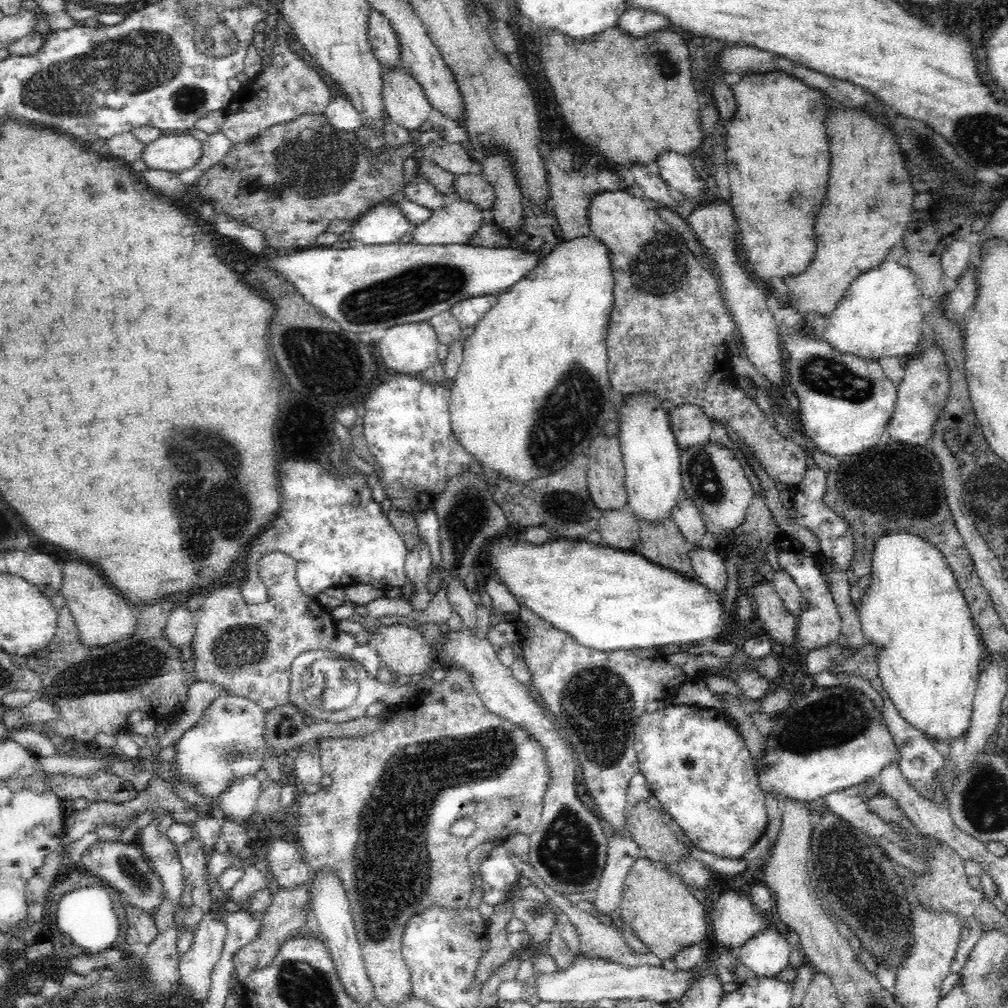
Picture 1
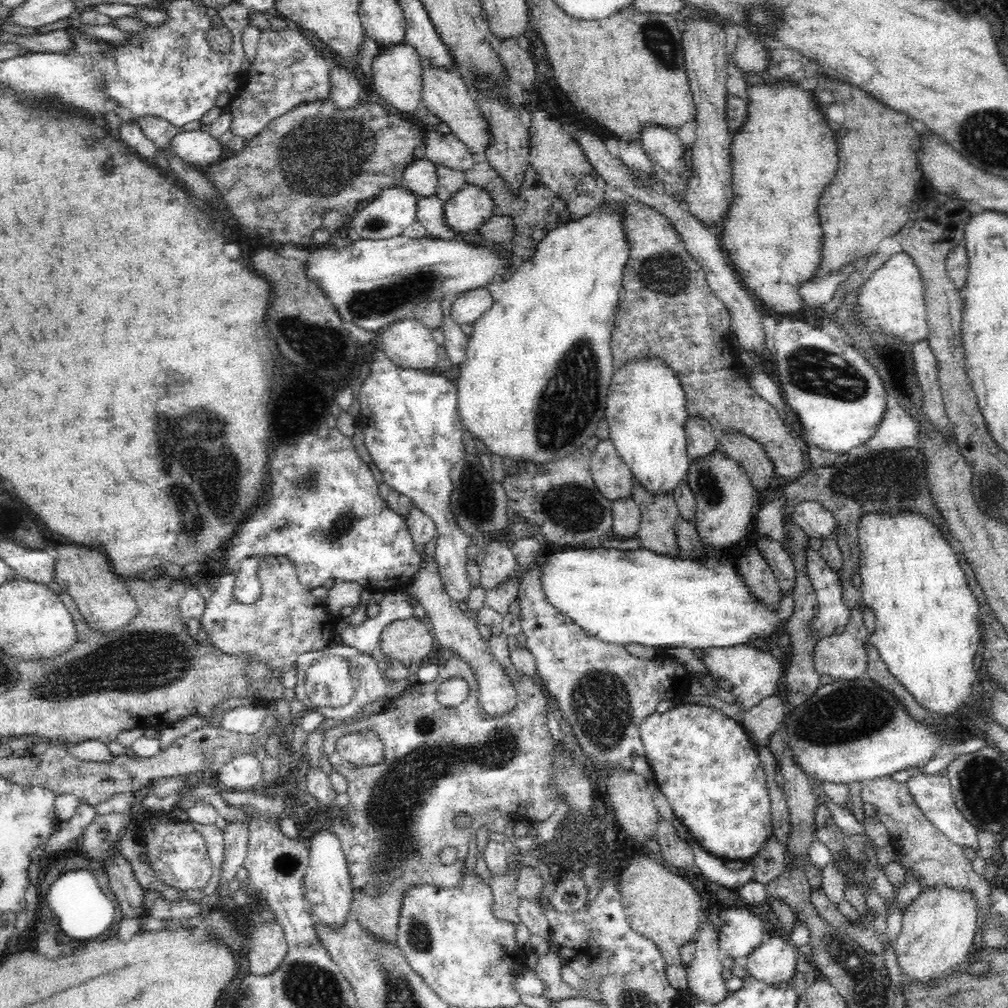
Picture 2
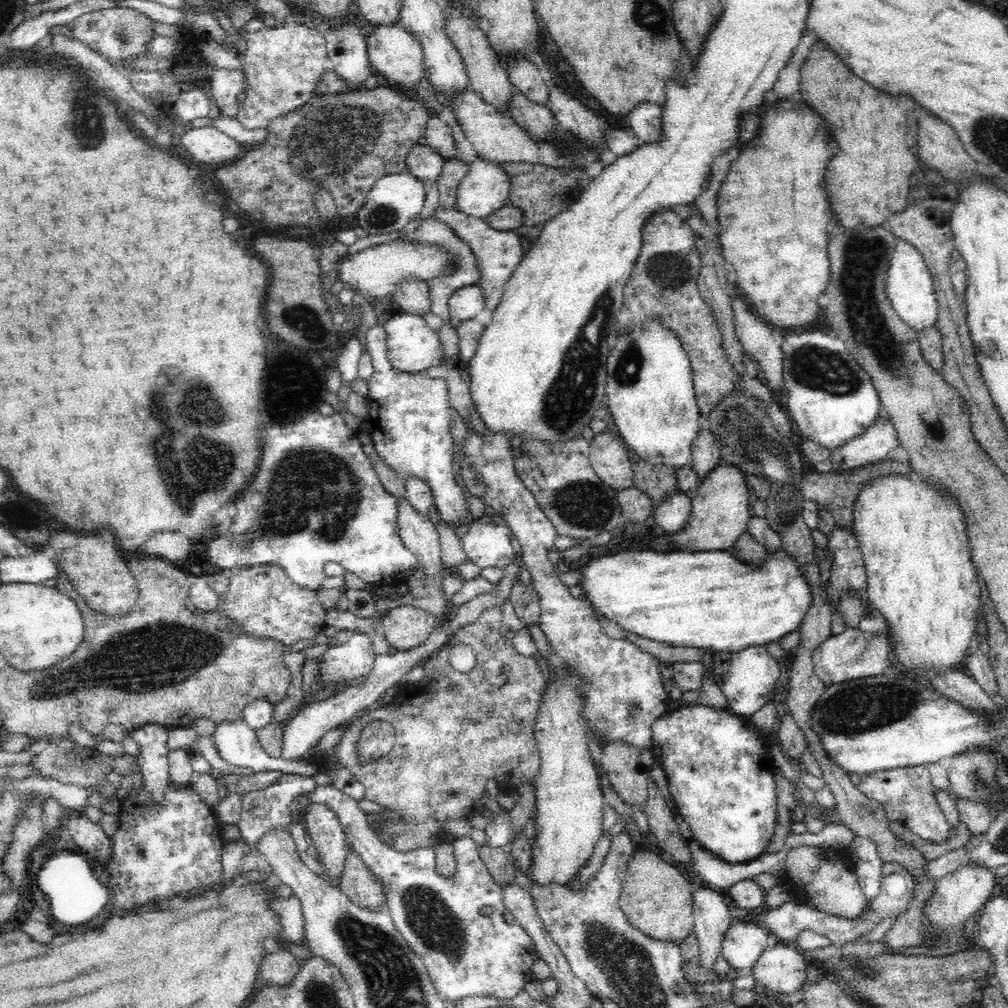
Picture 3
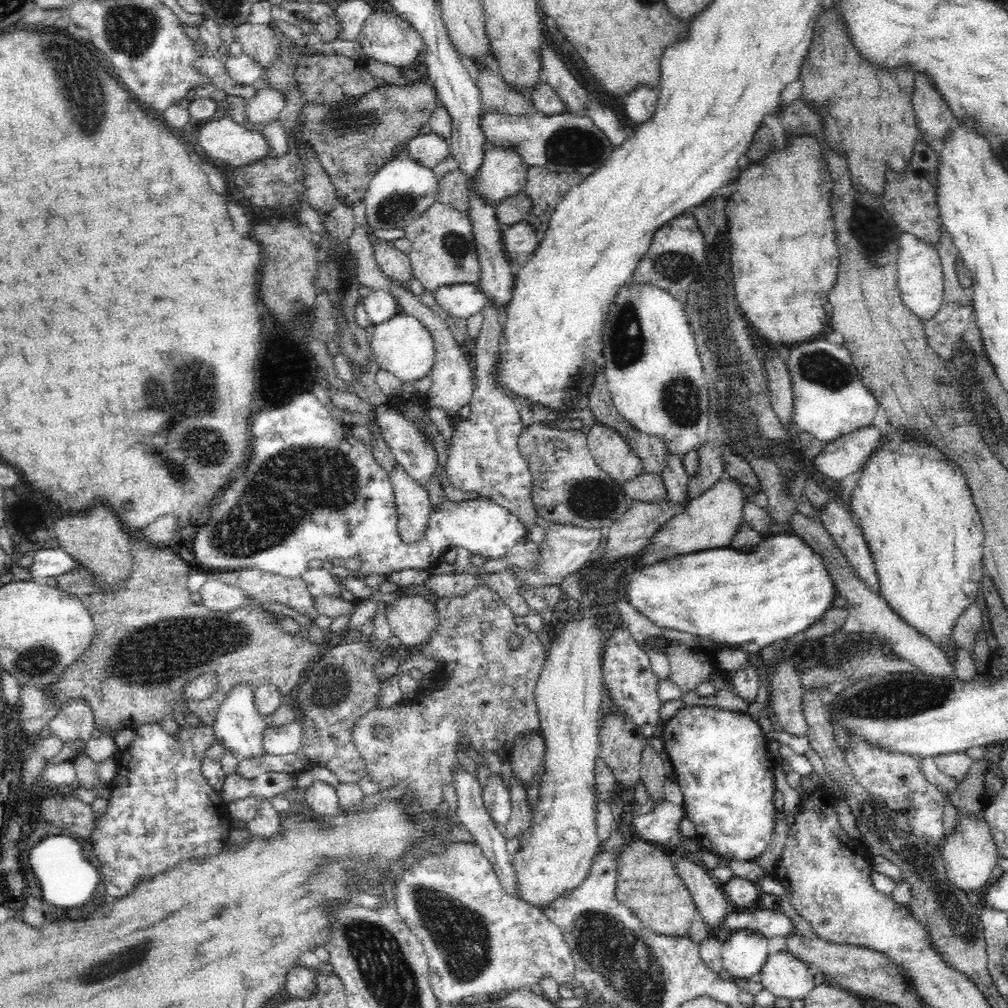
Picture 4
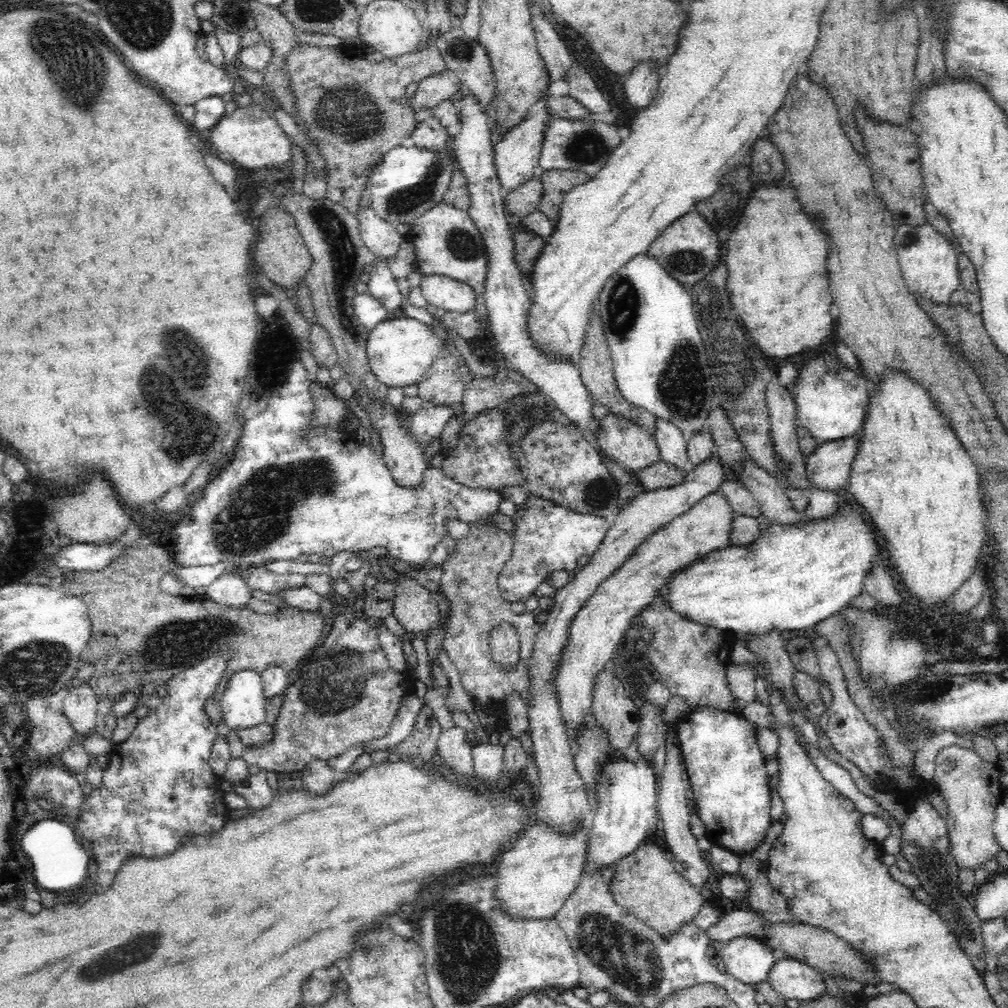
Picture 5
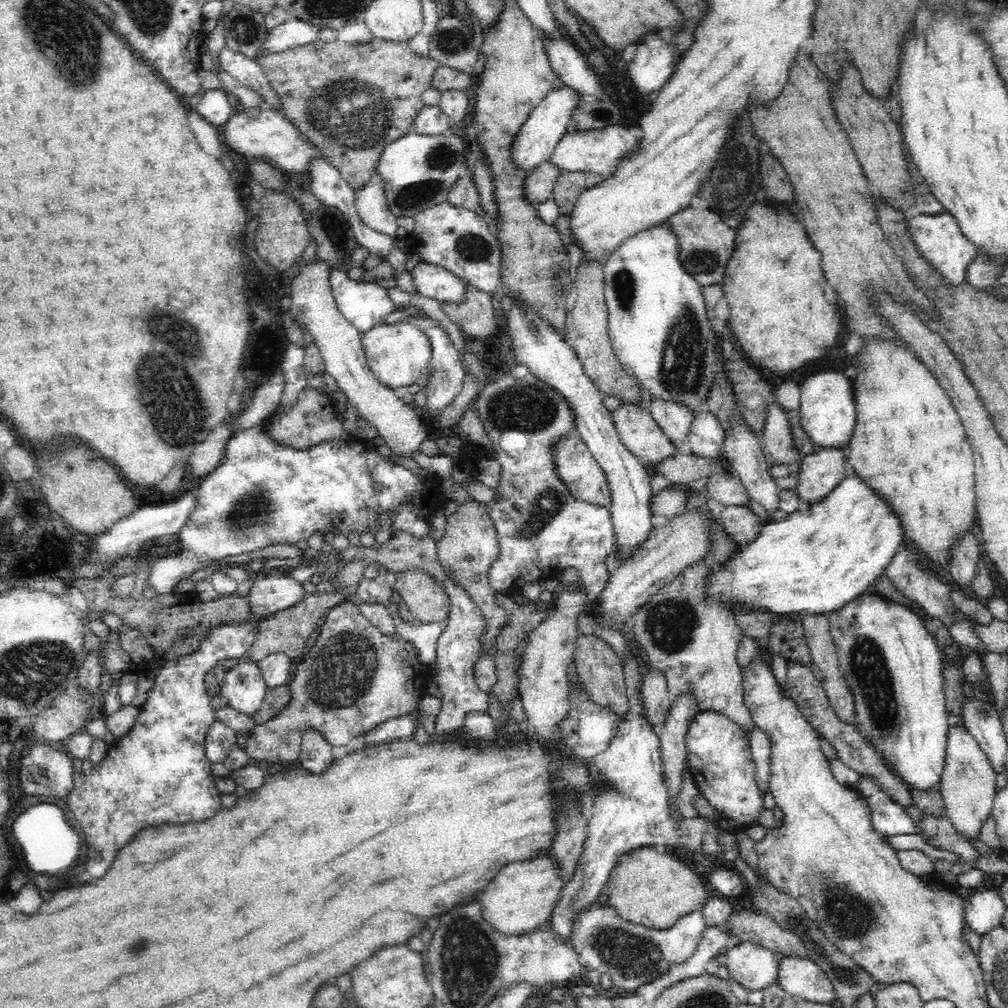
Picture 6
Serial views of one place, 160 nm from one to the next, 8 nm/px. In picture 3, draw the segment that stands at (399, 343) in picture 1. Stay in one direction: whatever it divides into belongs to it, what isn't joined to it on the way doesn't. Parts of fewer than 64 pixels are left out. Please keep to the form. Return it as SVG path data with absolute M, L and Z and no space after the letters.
M396 311L388 315L385 320L385 356L388 358L392 369L416 374L426 372L430 367L436 365L436 361L441 356L441 341L439 332L432 330L425 322L422 315L414 315Z

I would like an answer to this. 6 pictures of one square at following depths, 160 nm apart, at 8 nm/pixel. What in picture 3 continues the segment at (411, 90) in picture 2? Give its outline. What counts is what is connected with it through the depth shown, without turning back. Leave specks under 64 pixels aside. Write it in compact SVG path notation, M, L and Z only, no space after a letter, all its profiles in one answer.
M384 23L372 26L367 31L367 53L370 69L382 75L388 85L399 89L415 88L424 74L423 71L423 46L415 33L411 33L398 23Z

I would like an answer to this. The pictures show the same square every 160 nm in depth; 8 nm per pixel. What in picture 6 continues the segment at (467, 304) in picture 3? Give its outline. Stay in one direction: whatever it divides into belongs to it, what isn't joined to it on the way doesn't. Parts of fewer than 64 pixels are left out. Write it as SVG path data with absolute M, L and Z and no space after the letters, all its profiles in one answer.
M420 261L411 272L415 290L440 302L462 302L465 283L440 265Z

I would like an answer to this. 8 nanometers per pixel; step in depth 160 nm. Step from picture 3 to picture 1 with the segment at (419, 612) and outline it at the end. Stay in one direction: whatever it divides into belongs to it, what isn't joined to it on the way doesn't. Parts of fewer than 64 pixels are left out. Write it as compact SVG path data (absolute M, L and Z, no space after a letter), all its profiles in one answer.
M404 624L382 625L374 634L372 643L377 647L380 661L392 674L406 679L416 674L427 675L433 646L420 628Z

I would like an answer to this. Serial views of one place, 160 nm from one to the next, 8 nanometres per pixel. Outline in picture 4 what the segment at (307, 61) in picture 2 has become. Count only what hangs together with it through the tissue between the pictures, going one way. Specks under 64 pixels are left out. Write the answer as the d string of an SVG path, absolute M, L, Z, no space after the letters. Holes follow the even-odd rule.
M244 23L235 30L235 38L240 42L243 52L260 61L262 69L277 57L275 32L264 23ZM264 74L260 76L256 89L259 90L255 98L245 101L246 118L256 126L266 122L277 120L280 109L285 105L284 97L276 93L276 90L269 90L265 83Z

